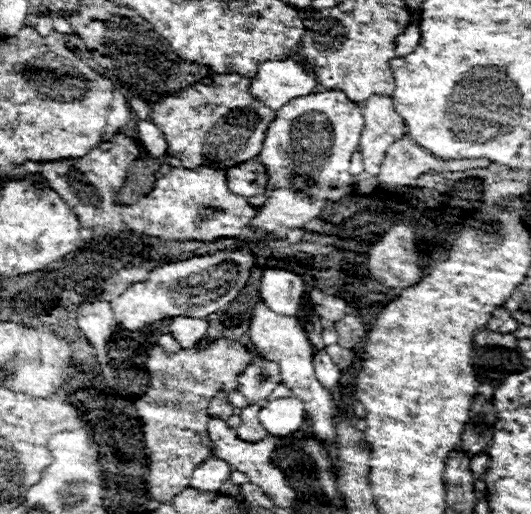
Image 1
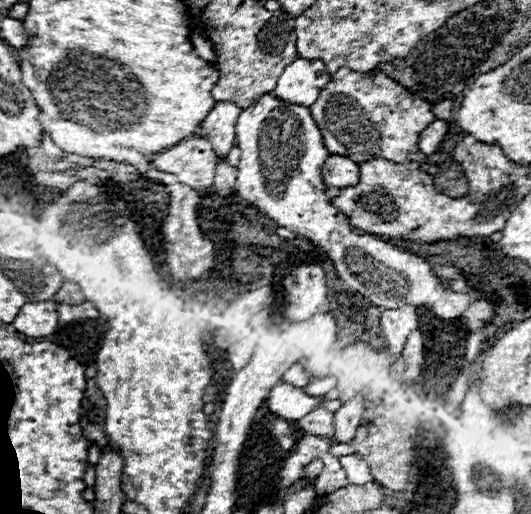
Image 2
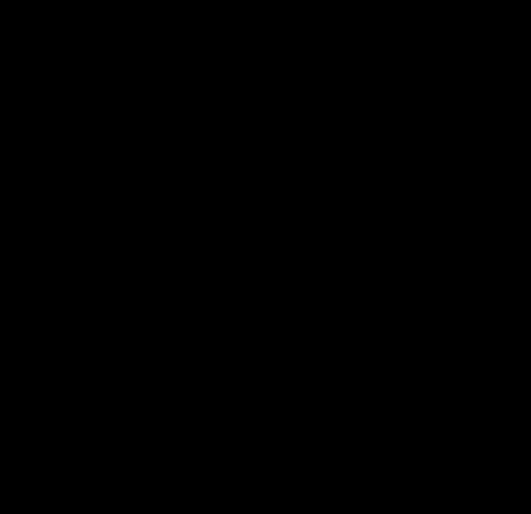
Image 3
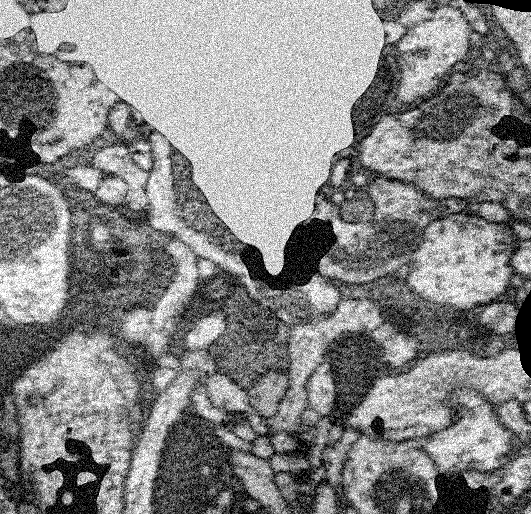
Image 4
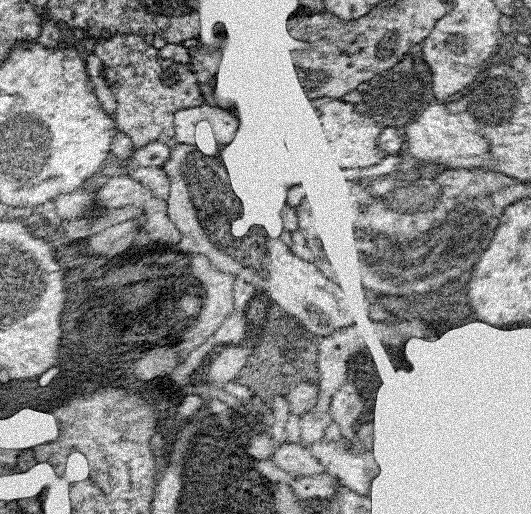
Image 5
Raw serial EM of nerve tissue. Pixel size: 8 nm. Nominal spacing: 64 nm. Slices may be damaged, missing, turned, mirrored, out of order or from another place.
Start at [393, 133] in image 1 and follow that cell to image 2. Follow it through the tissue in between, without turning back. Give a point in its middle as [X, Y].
[218, 127]

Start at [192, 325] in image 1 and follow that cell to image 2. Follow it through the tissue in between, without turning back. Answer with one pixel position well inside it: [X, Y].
[397, 325]

